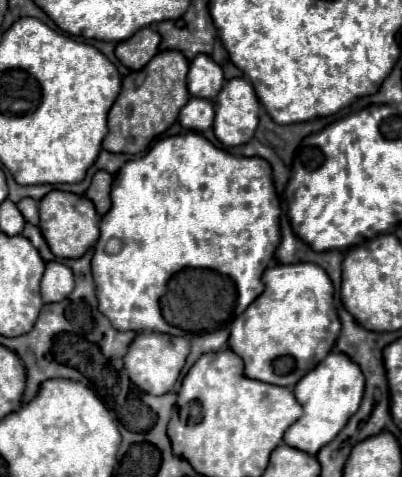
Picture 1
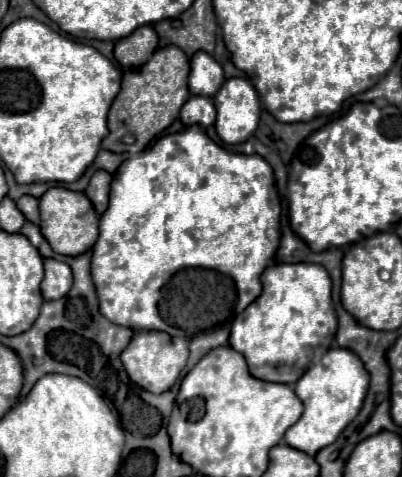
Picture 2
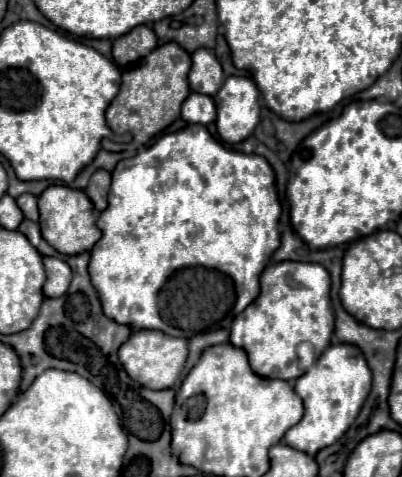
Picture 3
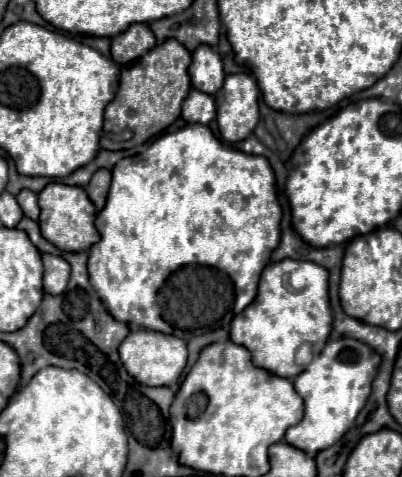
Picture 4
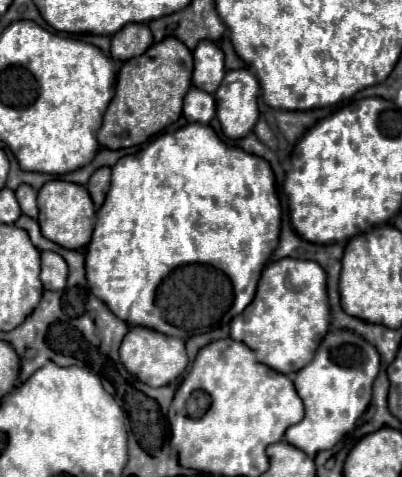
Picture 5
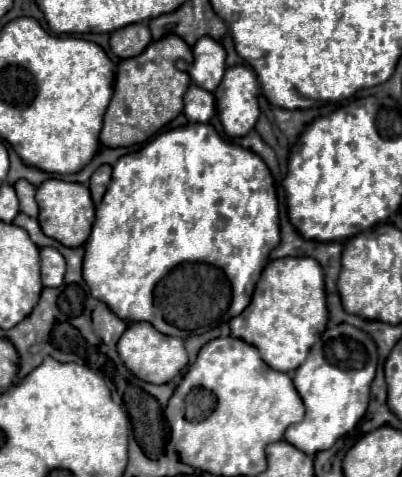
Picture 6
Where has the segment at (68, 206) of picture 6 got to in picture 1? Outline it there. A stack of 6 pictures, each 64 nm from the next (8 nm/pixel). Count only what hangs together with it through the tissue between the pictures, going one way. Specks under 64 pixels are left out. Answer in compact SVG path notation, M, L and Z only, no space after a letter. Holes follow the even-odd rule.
M52 190L40 200L40 230L50 250L58 258L80 258L98 240L100 216L86 196Z

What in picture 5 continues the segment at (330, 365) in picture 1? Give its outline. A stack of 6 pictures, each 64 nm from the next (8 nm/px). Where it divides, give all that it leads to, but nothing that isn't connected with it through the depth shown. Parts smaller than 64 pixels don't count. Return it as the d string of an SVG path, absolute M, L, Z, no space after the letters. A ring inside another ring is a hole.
M350 330L328 332L312 362L296 374L294 386L306 406L306 416L302 422L286 430L286 440L308 456L316 456L318 452L332 448L354 428L356 420L366 410L372 396L372 382L378 370L380 354L376 348L372 348L372 344Z

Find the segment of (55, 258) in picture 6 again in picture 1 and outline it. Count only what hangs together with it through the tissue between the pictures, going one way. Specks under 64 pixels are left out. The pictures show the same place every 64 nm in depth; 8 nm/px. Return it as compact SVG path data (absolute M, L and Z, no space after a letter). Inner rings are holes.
M48 262L42 282L40 282L40 292L42 292L44 304L64 300L72 292L72 288L74 288L72 270L60 262Z

